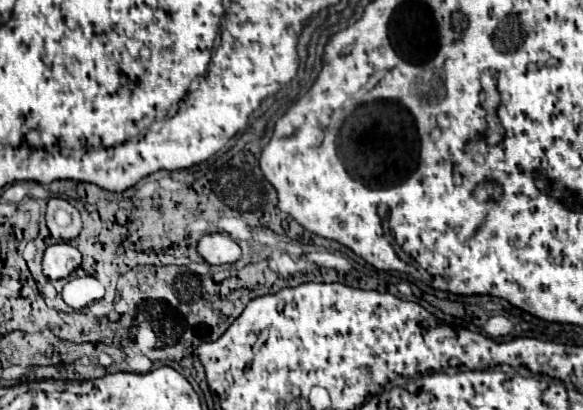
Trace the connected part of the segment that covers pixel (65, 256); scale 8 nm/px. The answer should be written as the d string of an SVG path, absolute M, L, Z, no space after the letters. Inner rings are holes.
M56 243L44 251L44 275L48 279L64 279L74 273L82 263L82 255L70 243Z

